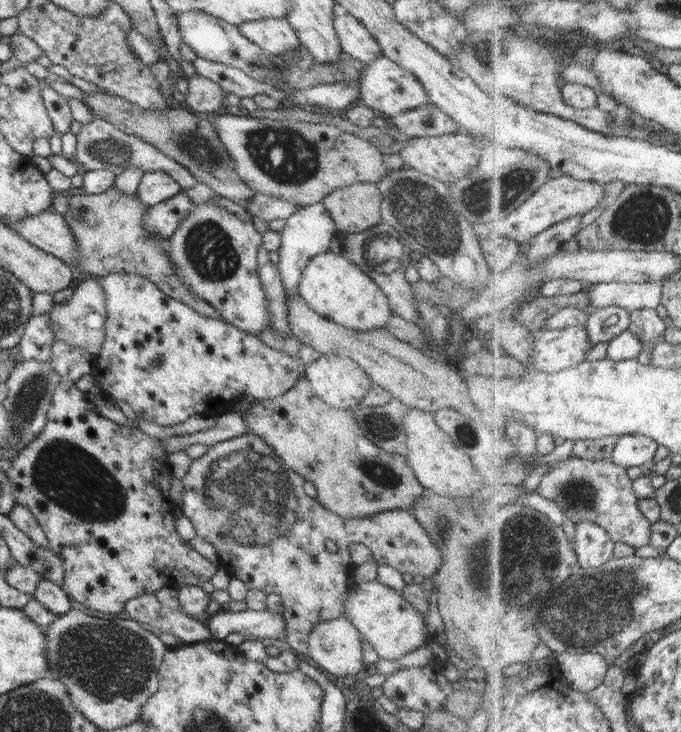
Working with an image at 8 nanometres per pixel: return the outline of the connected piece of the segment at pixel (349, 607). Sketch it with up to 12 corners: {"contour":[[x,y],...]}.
{"contour":[[377,580],[352,586],[344,617],[381,659],[427,643],[426,622]]}

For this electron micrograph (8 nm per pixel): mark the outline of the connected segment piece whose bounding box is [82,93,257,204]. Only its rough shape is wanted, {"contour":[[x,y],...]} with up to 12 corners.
{"contour":[[110,93],[82,102],[197,182],[239,204],[257,193],[235,173],[207,118],[143,109]]}

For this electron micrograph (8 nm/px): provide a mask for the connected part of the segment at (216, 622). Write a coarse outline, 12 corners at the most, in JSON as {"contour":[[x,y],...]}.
{"contour":[[224,608],[205,621],[216,640],[286,641],[283,613]]}

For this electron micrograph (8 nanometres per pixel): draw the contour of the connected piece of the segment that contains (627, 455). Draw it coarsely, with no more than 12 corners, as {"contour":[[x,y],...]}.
{"contour":[[646,435],[620,437],[610,458],[650,467],[660,445]]}

